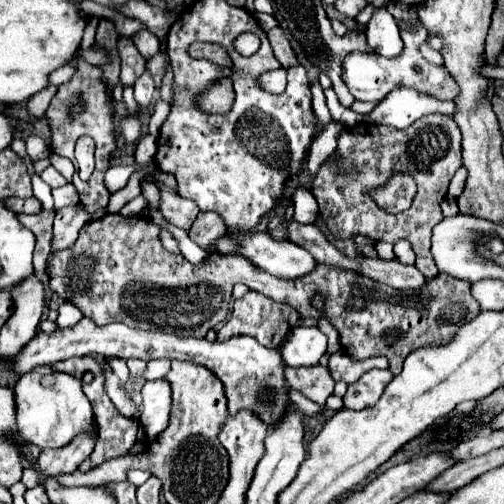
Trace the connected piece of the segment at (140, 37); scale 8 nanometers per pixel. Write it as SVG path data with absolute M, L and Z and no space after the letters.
M140 30L138 34L134 34L132 40L134 40L138 52L140 52L144 58L154 56L154 54L158 54L158 50L160 50L160 42L156 42L156 36L152 36L148 30Z

